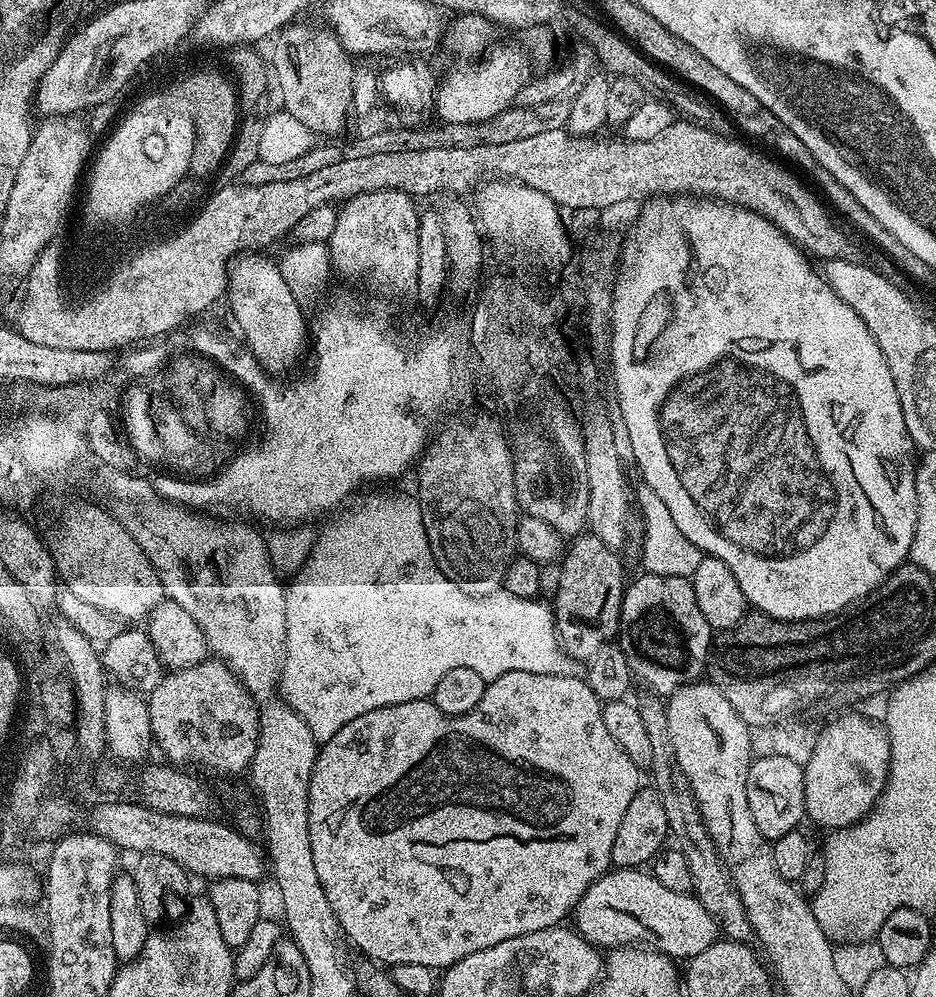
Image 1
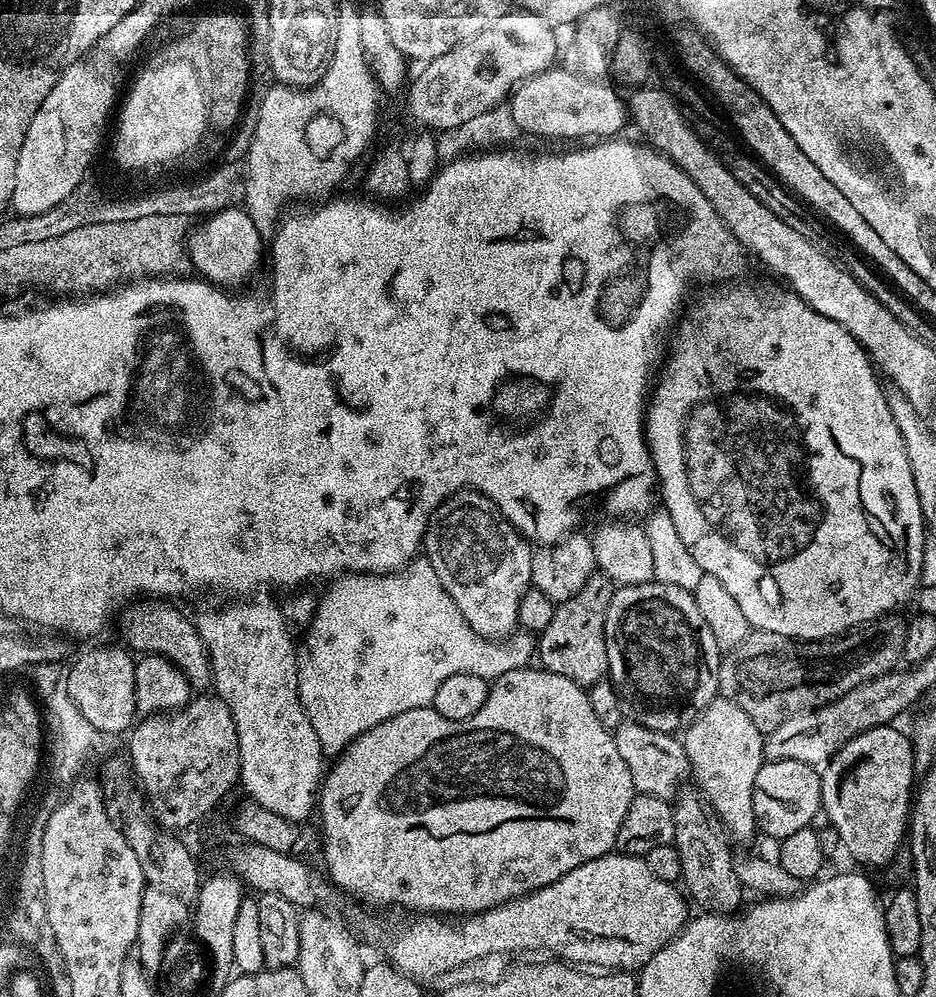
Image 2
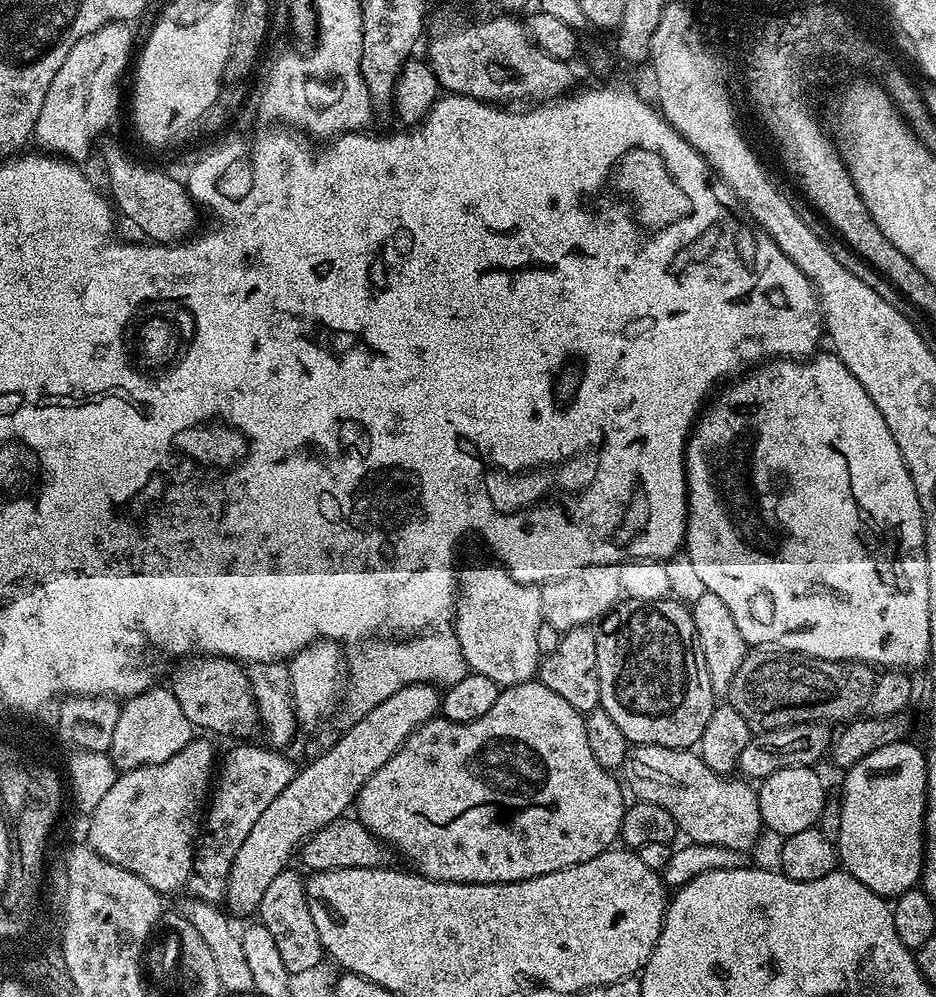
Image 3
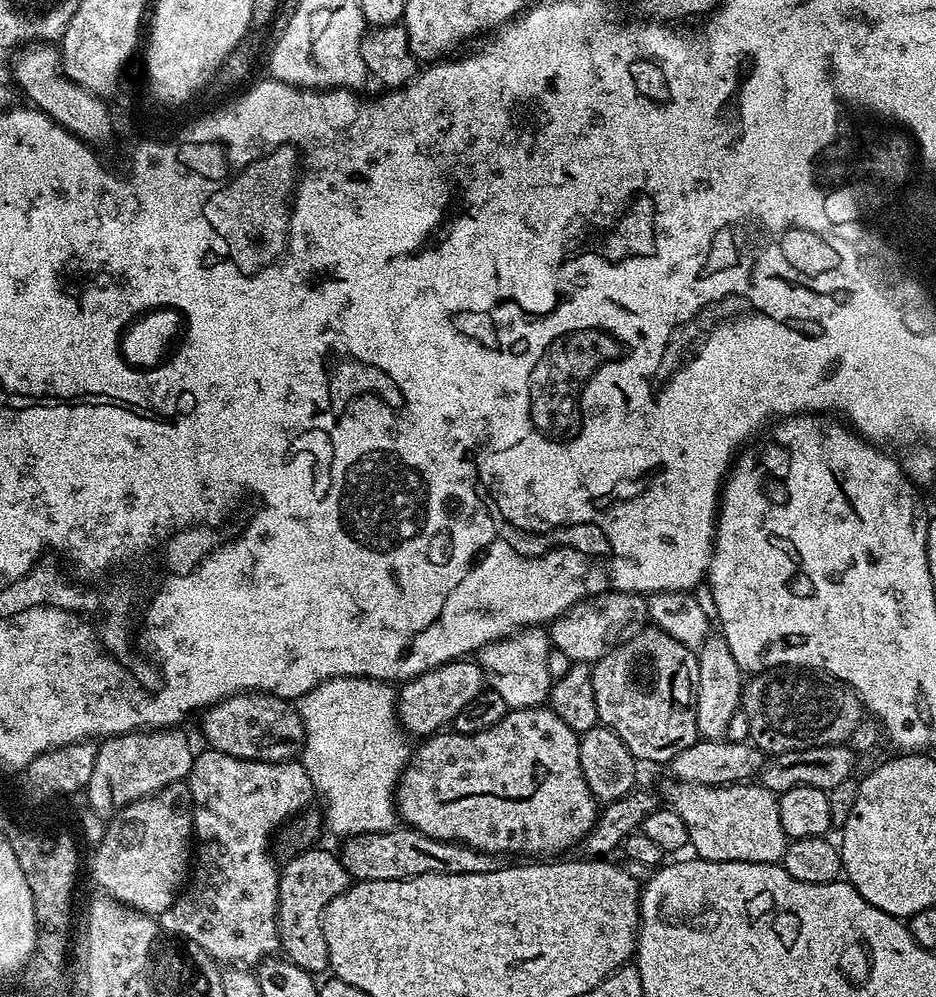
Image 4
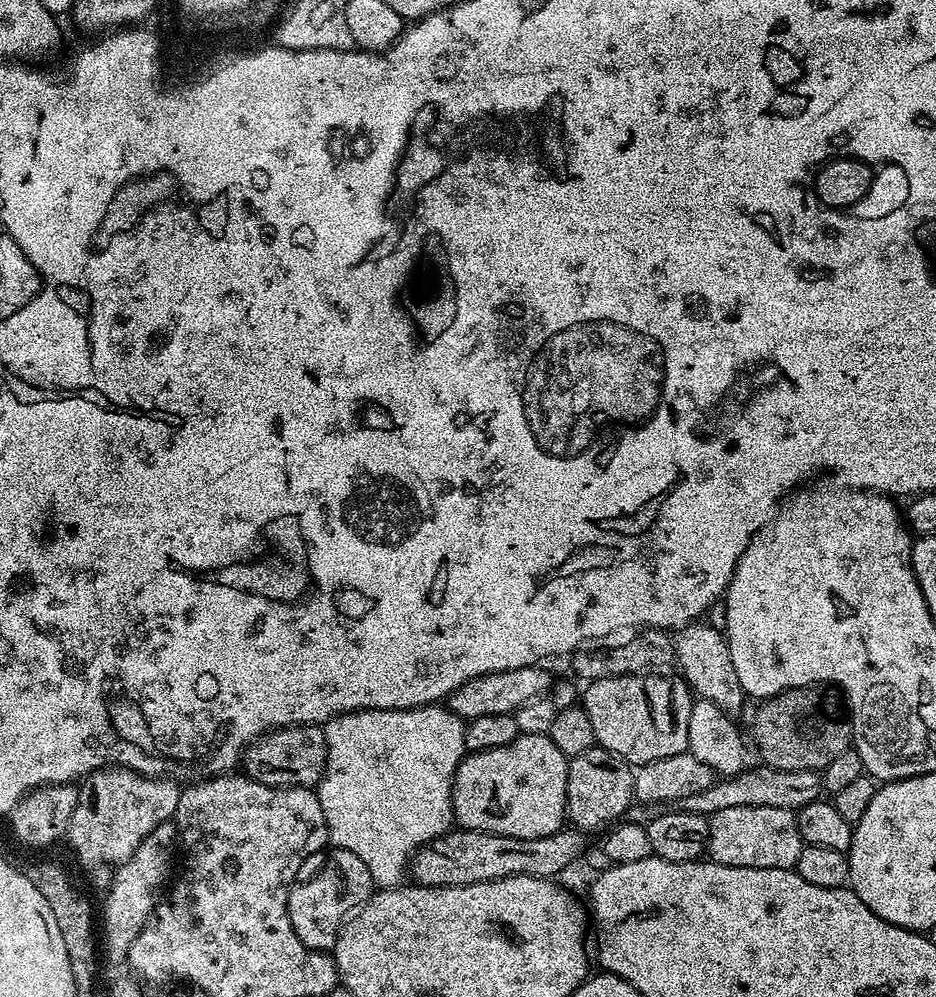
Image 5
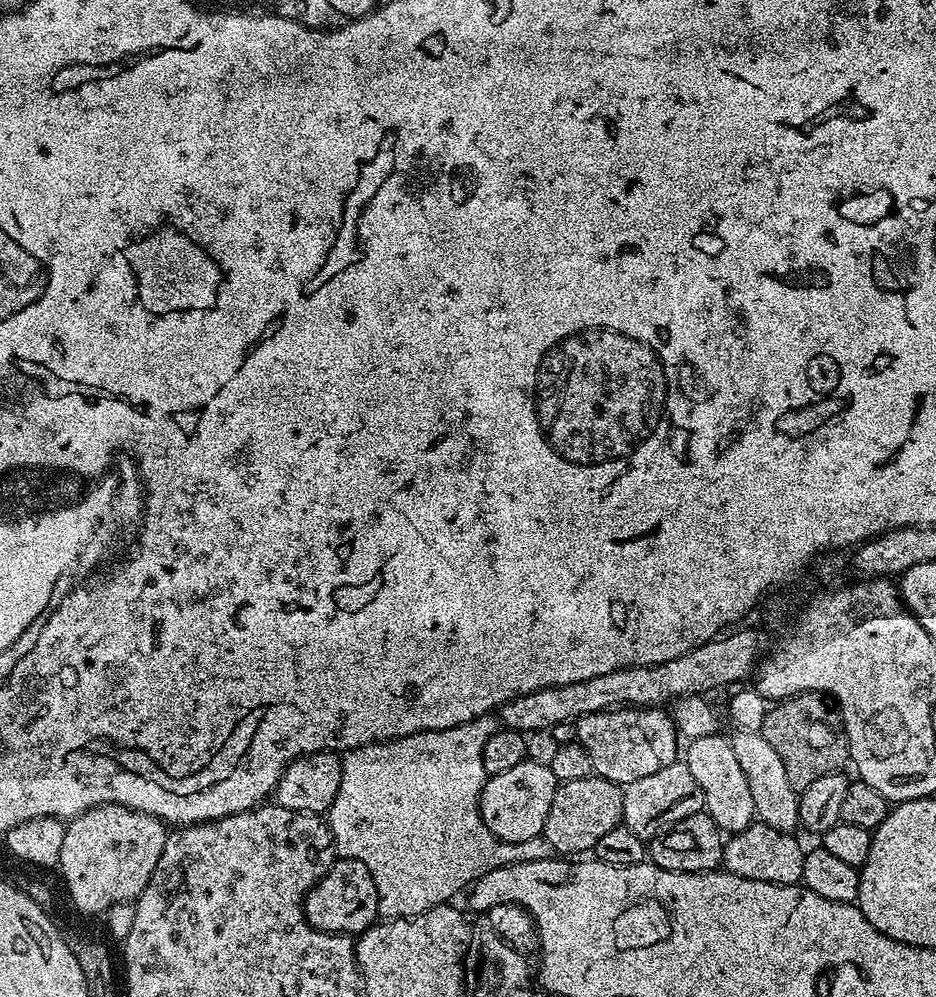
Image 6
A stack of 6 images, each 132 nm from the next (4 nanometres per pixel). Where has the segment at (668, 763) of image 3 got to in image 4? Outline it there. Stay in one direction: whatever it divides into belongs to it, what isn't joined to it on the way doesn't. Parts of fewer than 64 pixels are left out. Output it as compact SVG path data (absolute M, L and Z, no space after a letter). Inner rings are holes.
M672 778L665 786L662 800L686 822L691 851L701 860L714 862L754 862L758 866L780 864L790 838L782 830L782 814L777 793L763 788L758 782L743 784L684 784Z

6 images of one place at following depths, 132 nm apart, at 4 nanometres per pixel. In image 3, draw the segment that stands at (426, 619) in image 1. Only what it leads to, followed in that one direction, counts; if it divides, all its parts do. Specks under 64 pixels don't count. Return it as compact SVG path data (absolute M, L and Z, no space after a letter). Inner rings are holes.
M429 630L411 638L361 640L346 656L346 687L342 693L349 721L361 720L386 698L398 694L407 684L447 686L467 676L470 669L452 630ZM448 631L448 632L444 632Z

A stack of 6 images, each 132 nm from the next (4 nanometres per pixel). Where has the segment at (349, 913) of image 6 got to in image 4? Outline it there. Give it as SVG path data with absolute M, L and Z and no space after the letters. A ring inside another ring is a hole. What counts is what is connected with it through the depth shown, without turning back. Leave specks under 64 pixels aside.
M305 847L288 865L280 868L276 911L280 952L291 964L313 974L329 971L330 950L326 950L322 918L326 906L338 894L342 894L350 883L349 874L342 866L339 855L320 847Z

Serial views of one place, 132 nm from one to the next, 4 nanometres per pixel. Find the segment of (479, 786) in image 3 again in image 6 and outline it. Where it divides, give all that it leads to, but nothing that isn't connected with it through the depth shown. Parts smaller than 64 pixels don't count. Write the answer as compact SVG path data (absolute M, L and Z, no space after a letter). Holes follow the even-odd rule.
M523 760L503 774L494 774L485 780L480 795L480 813L498 839L508 844L525 844L543 833L557 787L558 782L547 764Z

